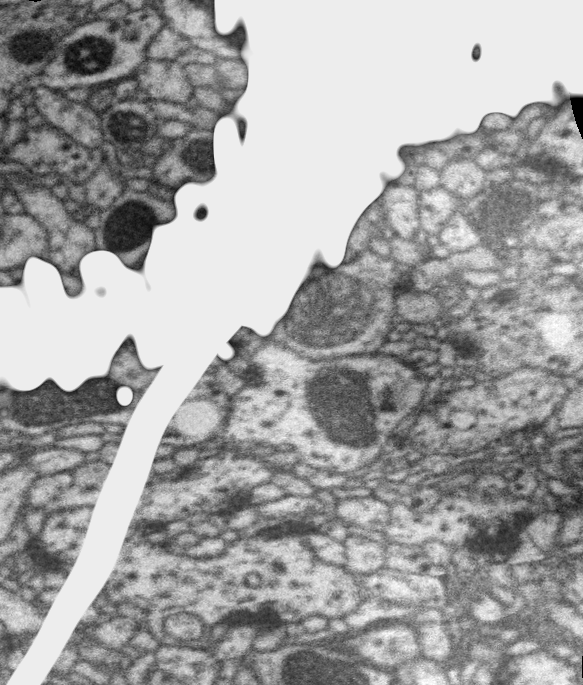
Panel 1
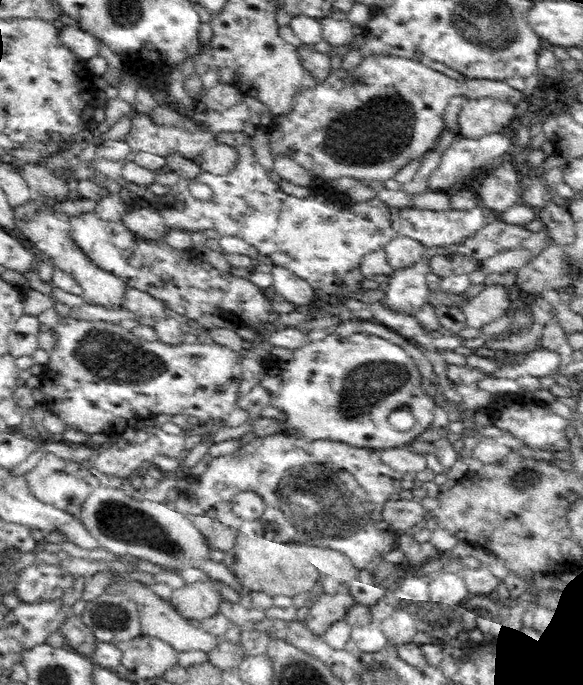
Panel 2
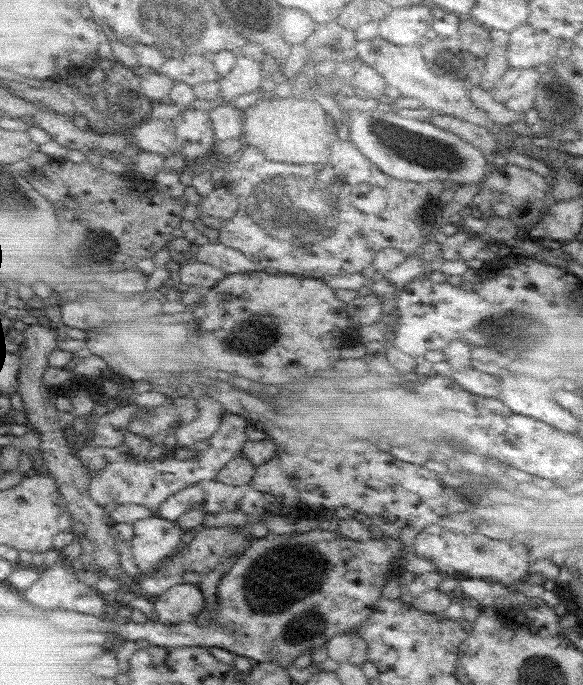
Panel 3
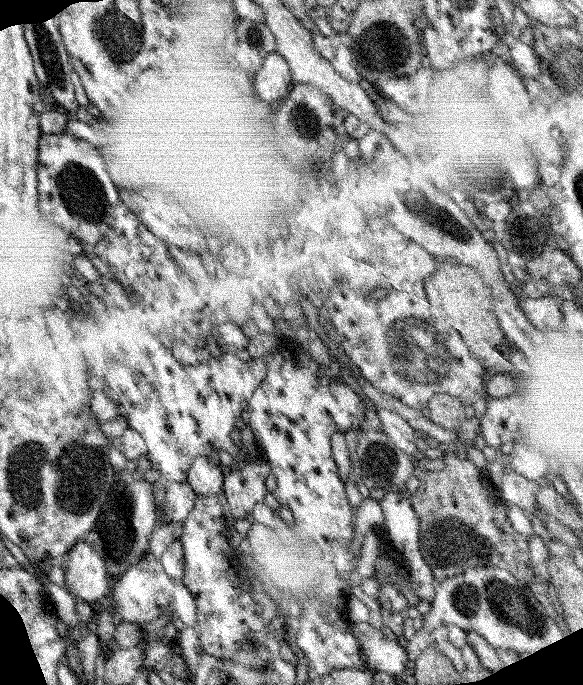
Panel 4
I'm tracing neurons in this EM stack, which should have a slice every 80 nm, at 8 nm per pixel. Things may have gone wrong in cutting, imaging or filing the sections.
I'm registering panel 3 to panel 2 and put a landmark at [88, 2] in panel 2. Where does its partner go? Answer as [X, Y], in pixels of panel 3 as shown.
[577, 683]

